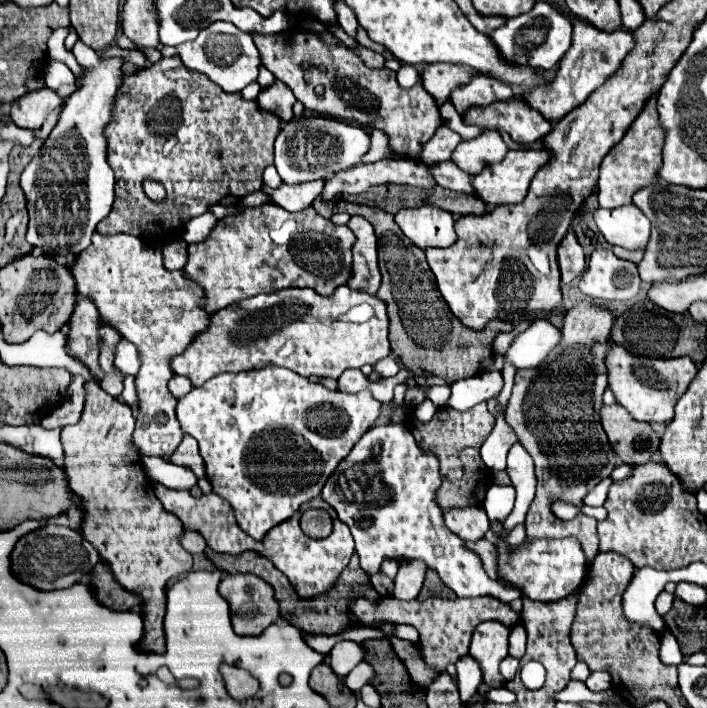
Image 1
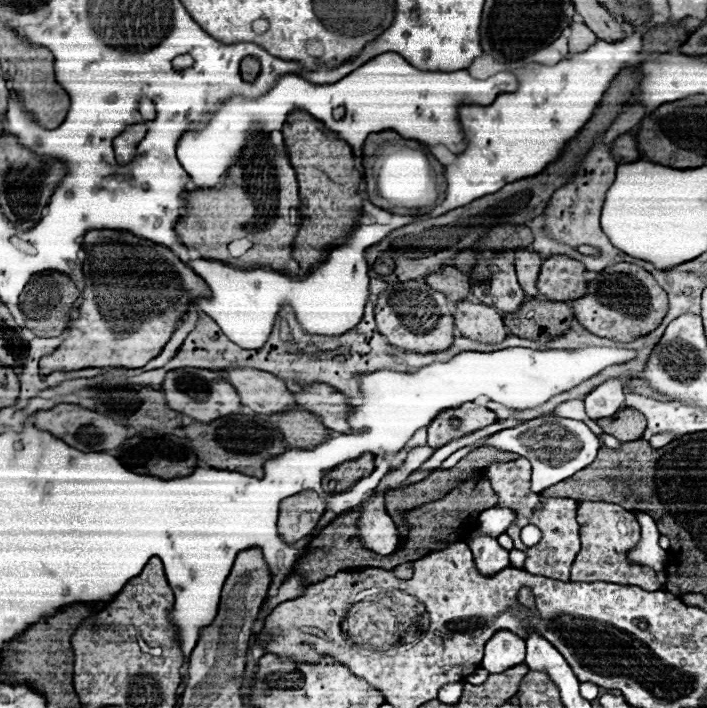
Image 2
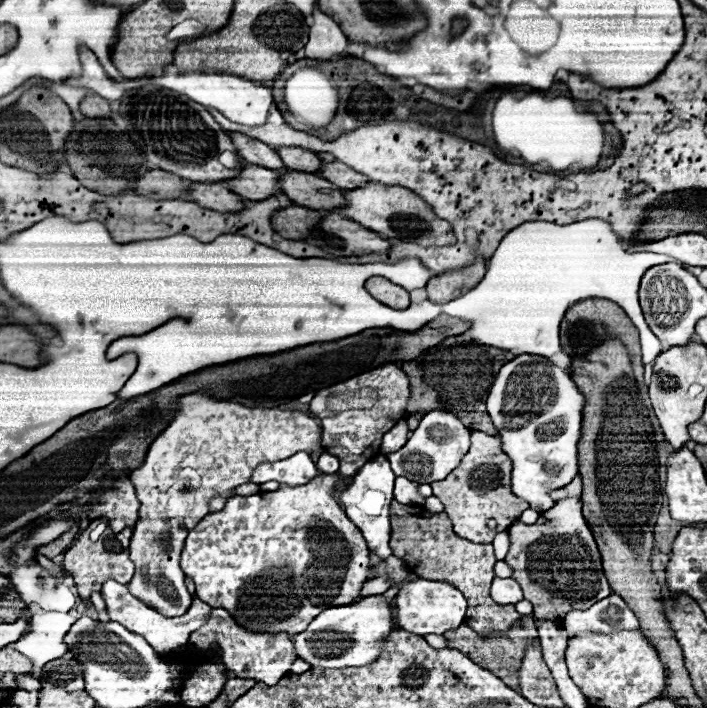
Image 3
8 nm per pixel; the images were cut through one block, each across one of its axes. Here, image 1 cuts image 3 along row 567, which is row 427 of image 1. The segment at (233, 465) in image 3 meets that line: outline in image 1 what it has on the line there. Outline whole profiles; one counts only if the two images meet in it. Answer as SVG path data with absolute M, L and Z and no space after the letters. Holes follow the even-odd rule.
M94 232L92 244L78 256L72 274L76 278L78 296L92 298L100 320L114 326L138 348L140 370L136 376L138 416L132 434L134 444L142 456L172 456L184 434L176 420L178 400L168 390L168 382L174 376L170 360L182 354L194 336L210 326L202 286L190 280L184 270L170 272L164 268L160 248L148 246L142 238L132 234L102 236Z

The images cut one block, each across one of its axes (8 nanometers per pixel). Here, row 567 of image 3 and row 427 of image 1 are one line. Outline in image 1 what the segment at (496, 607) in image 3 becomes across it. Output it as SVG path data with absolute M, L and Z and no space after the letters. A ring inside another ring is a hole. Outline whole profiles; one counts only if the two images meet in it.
M480 402L466 412L454 412L452 408L438 408L438 414L434 416L434 430L428 430L426 428L428 424L422 422L406 420L406 424L410 426L414 438L418 440L418 446L426 452L434 452L434 456L440 462L442 484L436 490L436 500L440 508L452 506L462 508L466 504L482 504L486 490L492 484L492 480L486 480L488 470L480 458L480 448L494 428L494 416L490 414L488 406Z

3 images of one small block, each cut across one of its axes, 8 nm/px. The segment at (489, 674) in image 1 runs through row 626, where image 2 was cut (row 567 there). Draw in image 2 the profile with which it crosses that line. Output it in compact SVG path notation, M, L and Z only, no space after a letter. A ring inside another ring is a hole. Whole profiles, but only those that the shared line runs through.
M476 536L470 542L470 550L474 554L474 562L480 570L480 574L498 574L498 570L504 570L506 566L510 566L508 560L508 550L504 550L496 538L488 538L488 536Z

